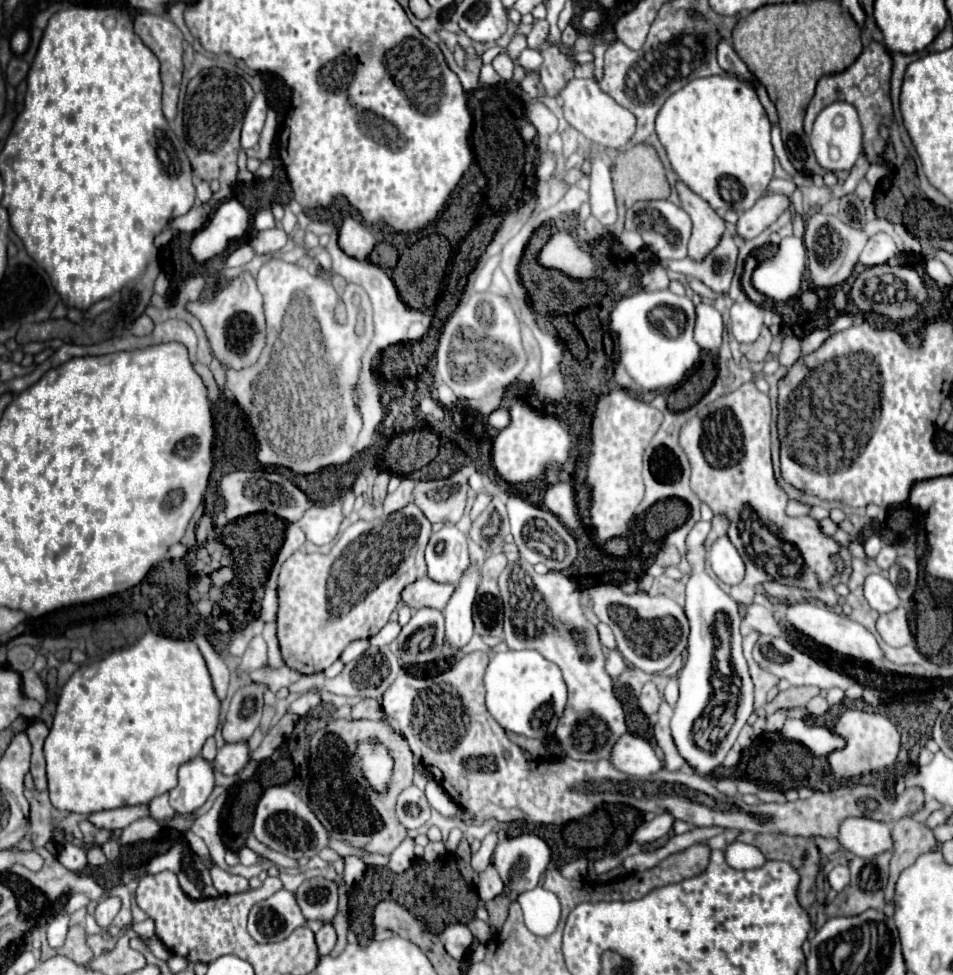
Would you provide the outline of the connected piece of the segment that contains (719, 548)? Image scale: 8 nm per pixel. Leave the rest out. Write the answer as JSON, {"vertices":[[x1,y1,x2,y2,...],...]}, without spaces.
{"vertices":[[722,536,714,542,712,550,708,552,708,564,712,572,728,586,736,586,740,580,744,580,744,560,728,536]]}

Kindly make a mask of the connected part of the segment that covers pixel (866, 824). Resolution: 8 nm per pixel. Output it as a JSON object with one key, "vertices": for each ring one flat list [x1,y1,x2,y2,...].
{"vertices":[[846,818,840,824,838,840,844,850,862,858,872,858,880,852,892,850,890,824,876,822,872,818]]}

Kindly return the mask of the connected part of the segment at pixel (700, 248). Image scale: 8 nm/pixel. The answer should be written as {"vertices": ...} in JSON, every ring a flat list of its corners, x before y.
{"vertices":[[676,182,674,190,678,192,680,206,692,218,692,238,688,244,688,256,702,260,720,240,726,230,722,216,700,196,696,196,684,182]]}

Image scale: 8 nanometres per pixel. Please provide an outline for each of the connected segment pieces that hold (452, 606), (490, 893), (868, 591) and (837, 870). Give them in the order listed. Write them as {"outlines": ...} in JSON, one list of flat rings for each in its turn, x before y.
{"outlines":[[[470,566,462,580,458,582,458,590,450,598,450,602,444,608,446,618,446,640,452,648,462,648,470,642,474,634,474,622,472,622,472,606,474,596,478,588,478,568]],[[488,866,488,868,480,874,480,882,478,882,476,888,478,888,480,900,482,900,482,902,488,902,488,900,496,898,496,896,504,890,504,884,502,884,498,872,496,872,492,866]],[[872,574,866,578,864,582,864,596,868,600,868,604,880,612,880,614,886,614,886,612,892,612,894,608,898,608,904,604,900,598,898,598,898,592,896,588,892,586,892,582,880,574]],[[834,866,834,870,828,874,828,884,836,892,840,892,848,882,850,882,850,872,846,866]]]}

